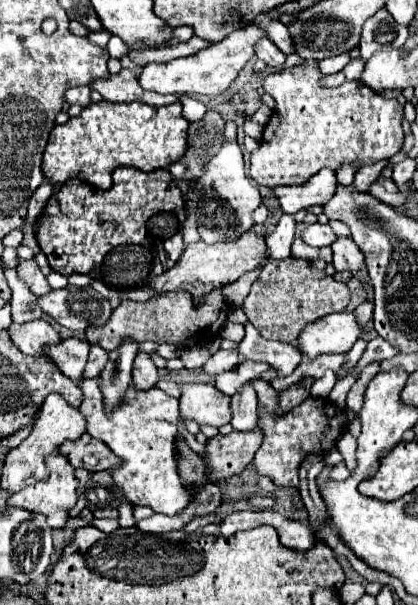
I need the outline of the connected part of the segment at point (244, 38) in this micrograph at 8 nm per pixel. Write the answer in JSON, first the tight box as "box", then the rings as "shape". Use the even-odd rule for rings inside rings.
{"box":[137,27,267,95],"shape":[[[245,27],[239,31],[233,31],[229,37],[225,37],[219,43],[213,43],[211,47],[199,51],[193,57],[183,57],[183,59],[173,59],[169,63],[147,63],[141,71],[141,75],[137,77],[141,87],[147,91],[155,91],[155,93],[177,93],[177,95],[219,95],[223,93],[233,79],[239,75],[239,71],[245,67],[245,63],[249,59],[253,59],[255,51],[255,43],[257,39],[267,37],[265,31],[261,31],[259,27]]]}

